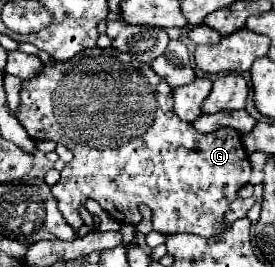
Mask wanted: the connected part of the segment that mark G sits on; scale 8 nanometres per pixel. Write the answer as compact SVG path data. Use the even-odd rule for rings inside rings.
M112 46L110 48L94 48L94 50L84 50L80 54L76 54L72 60L68 62L56 62L56 64L46 64L44 70L32 78L32 80L26 80L22 82L22 92L20 92L20 106L18 106L18 114L16 114L18 122L26 128L26 132L34 138L34 140L54 140L54 142L60 142L64 144L66 148L70 148L74 152L74 158L64 166L64 170L60 172L60 180L52 186L52 194L54 198L58 200L58 208L62 212L62 216L66 218L66 222L78 230L80 226L84 226L84 220L80 216L80 208L86 204L86 200L96 200L102 210L114 218L116 222L120 224L132 224L136 226L140 220L142 220L142 214L138 212L138 204L144 202L150 206L152 210L152 224L154 224L154 230L160 232L160 234L180 234L180 232L188 232L188 234L200 234L200 236L218 236L224 226L226 226L226 220L224 220L224 212L226 208L230 206L230 202L234 202L238 198L238 190L248 184L250 180L250 160L248 160L248 154L246 150L242 148L242 140L240 140L240 134L236 130L232 130L230 126L222 126L210 134L198 134L192 124L188 122L182 122L178 116L174 116L174 110L172 110L172 88L166 86L166 82L162 82L162 78L158 78L158 74L154 74L154 70L144 64L144 62L138 62L134 58L130 58L130 54L122 54L118 50L114 50Z

